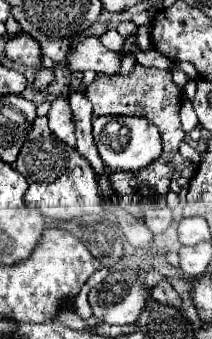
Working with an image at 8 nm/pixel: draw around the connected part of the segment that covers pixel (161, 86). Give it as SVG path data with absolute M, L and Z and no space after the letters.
M136 64L134 70L122 78L100 78L100 76L96 76L94 82L86 90L86 98L94 106L94 116L142 116L142 118L148 118L160 130L162 150L166 154L178 152L178 146L184 140L184 130L182 130L180 118L178 118L182 92L172 82L170 70L146 68L146 66Z

